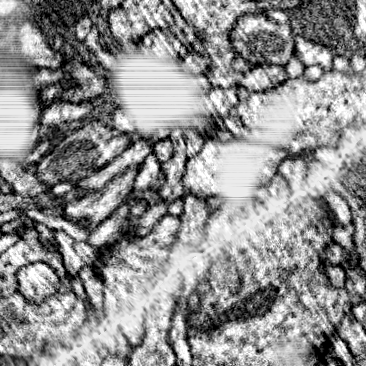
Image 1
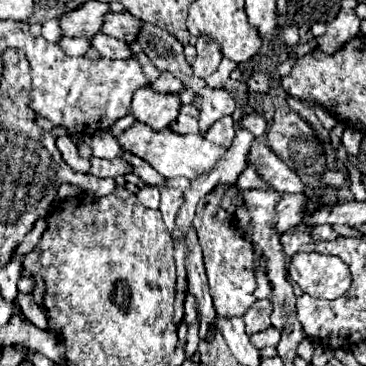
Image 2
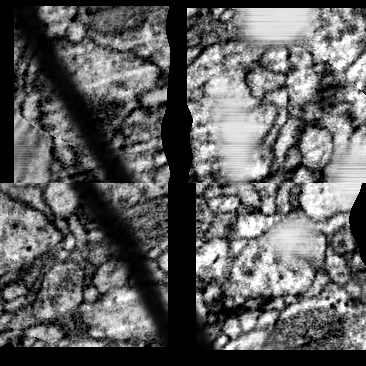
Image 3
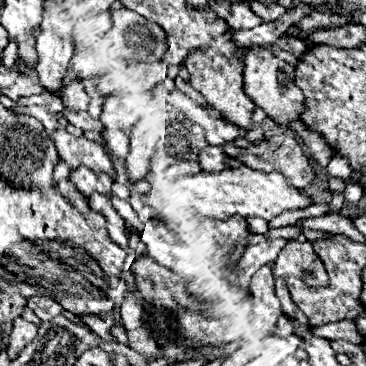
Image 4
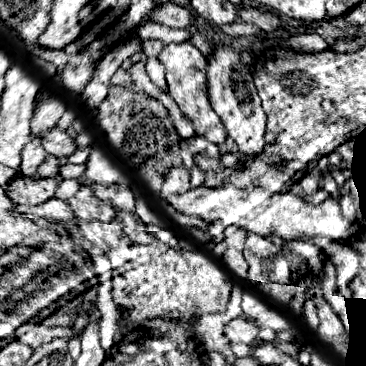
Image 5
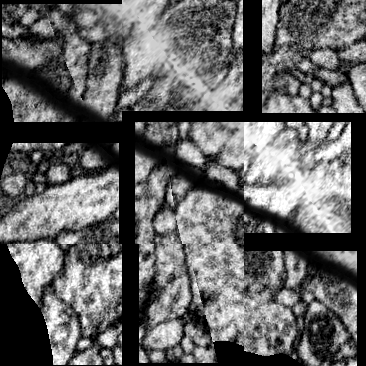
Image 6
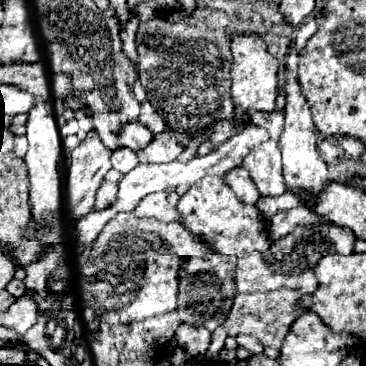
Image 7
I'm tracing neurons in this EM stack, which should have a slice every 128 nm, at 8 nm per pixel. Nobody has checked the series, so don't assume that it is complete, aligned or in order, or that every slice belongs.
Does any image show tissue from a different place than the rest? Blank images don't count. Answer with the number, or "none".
none

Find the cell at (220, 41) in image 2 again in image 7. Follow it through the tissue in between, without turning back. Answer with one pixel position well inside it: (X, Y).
(254, 75)

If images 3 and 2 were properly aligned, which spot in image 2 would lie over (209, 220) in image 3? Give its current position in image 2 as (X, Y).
(131, 36)

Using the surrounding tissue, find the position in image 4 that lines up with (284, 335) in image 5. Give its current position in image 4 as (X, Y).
(296, 353)

